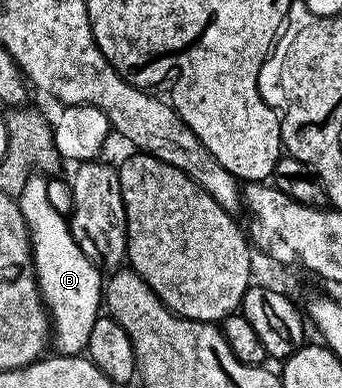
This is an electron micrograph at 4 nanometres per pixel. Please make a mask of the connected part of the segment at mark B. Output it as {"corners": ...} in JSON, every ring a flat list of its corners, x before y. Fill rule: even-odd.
{"corners":[[32,175,16,201,27,222,36,280,49,312,53,349,61,356,77,356,87,349,90,332,101,313,104,278,101,269,94,267,74,242,69,221,52,204,46,180,45,175]]}

